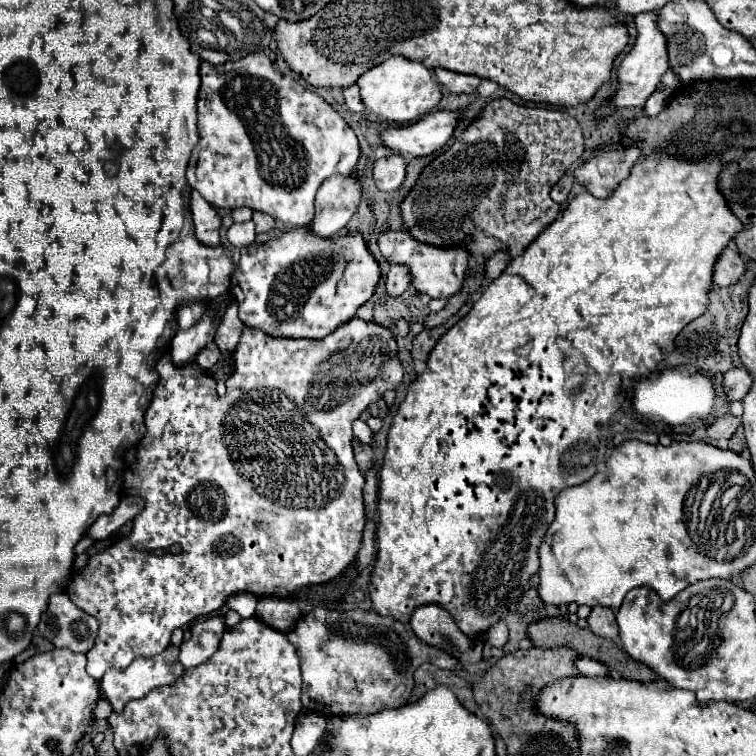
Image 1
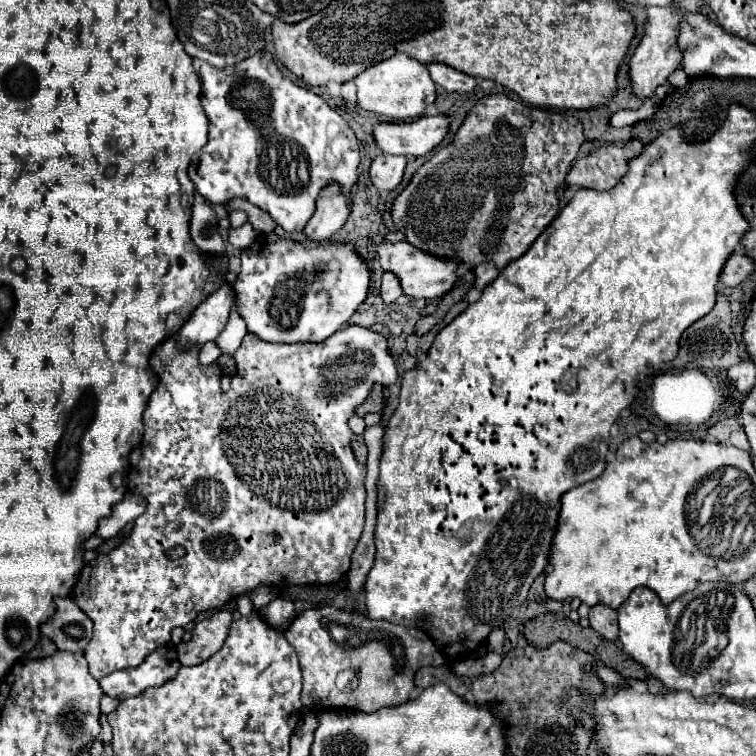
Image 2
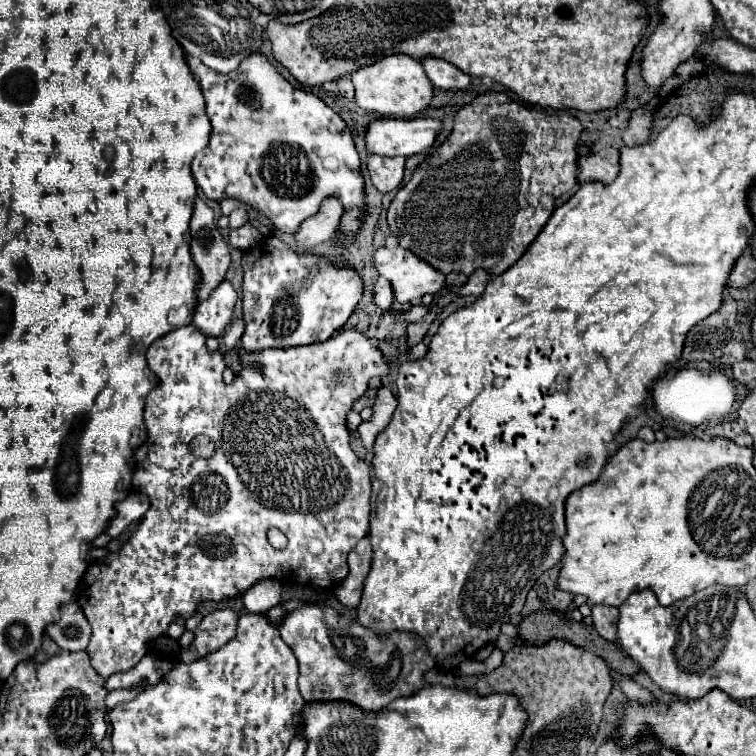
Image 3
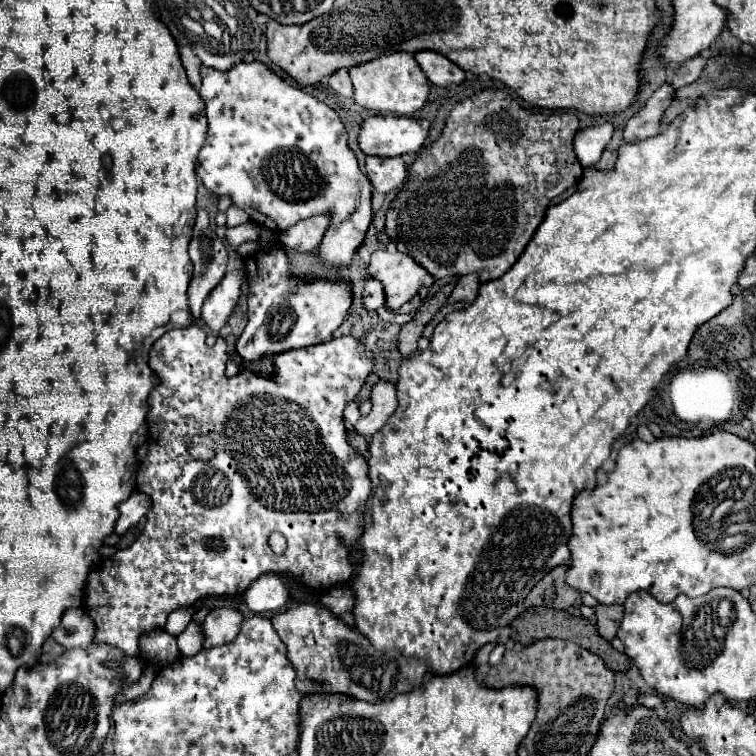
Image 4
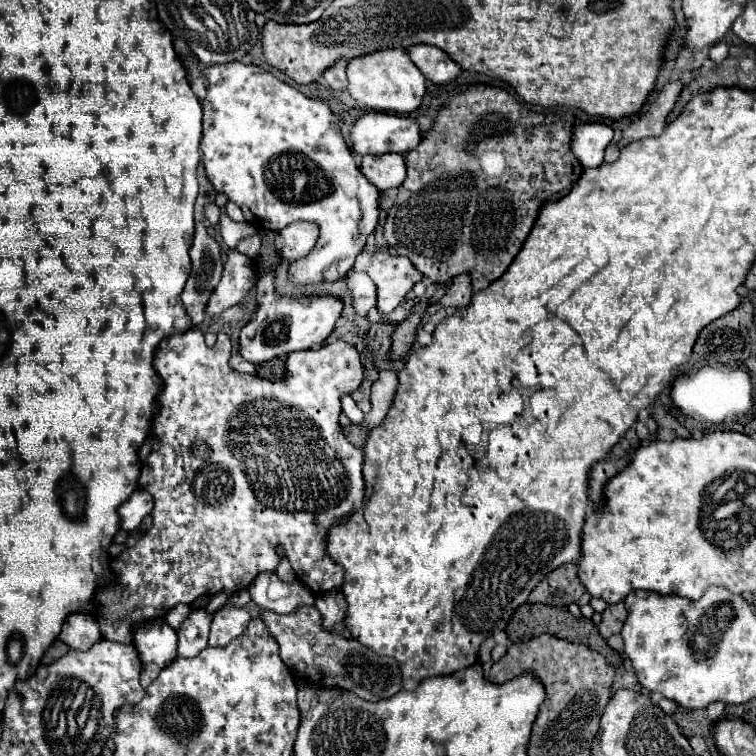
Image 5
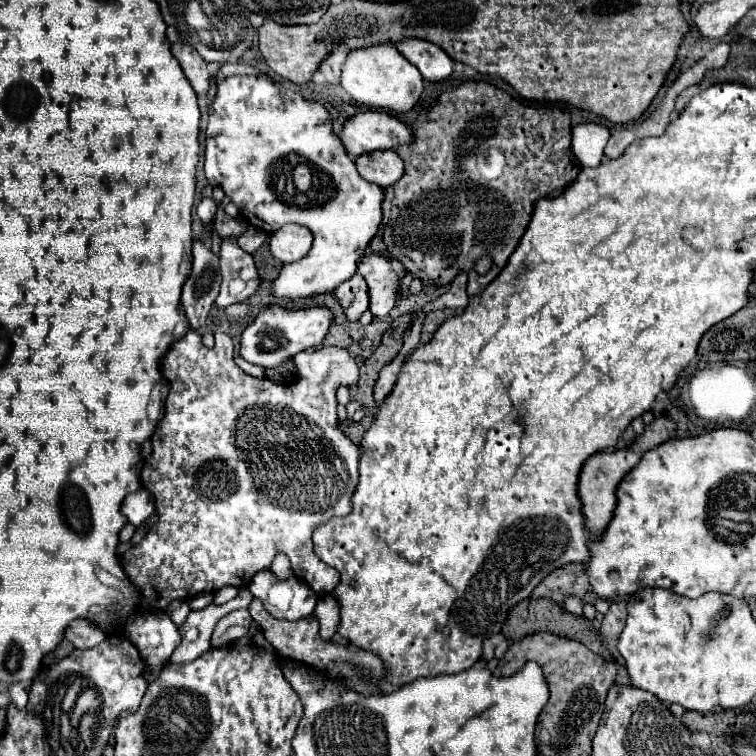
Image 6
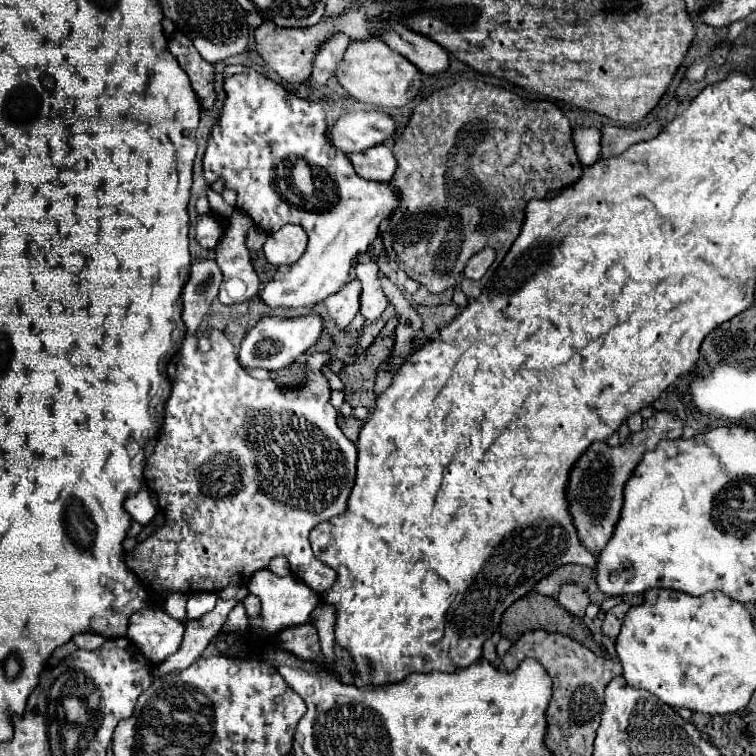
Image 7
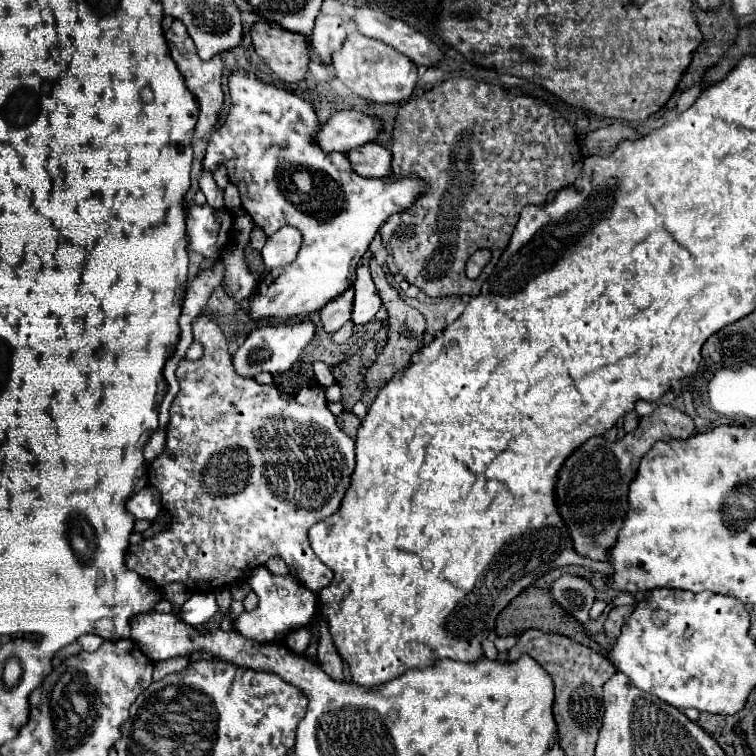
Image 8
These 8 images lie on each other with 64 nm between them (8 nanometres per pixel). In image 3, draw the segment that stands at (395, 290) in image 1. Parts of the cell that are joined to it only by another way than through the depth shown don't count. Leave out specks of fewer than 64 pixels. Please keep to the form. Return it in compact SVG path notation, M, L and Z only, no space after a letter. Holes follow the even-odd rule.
M380 276L380 278L376 280L372 300L374 300L374 304L376 304L376 306L380 306L380 308L384 308L384 310L388 310L388 308L392 306L392 302L394 302L392 286L390 286L390 282L388 282L386 278L382 278L382 276Z

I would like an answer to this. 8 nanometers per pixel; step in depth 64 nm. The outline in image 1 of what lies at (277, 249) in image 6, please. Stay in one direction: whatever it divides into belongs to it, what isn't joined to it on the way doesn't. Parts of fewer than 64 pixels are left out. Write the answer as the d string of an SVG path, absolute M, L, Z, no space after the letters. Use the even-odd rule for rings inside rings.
M330 176L316 194L316 214L310 230L316 236L332 238L354 216L360 204L360 186L352 176Z

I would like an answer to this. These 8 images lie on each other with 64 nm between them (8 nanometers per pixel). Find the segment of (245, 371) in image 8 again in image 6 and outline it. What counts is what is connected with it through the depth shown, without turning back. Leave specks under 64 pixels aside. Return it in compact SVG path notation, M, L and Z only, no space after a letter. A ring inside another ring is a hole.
M270 306L262 310L252 326L248 326L242 334L240 356L262 368L276 368L282 362L290 360L302 350L318 348L332 324L332 314L328 308L304 308L304 310L284 310L278 306Z

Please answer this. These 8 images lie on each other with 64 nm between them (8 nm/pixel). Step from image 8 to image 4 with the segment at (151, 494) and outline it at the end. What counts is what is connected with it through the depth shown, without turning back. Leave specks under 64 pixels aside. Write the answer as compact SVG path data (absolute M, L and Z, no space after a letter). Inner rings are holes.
M132 492L132 496L128 500L124 500L122 504L118 504L118 512L120 512L120 518L116 522L116 534L124 534L128 528L132 528L134 524L138 524L138 520L142 516L148 514L150 510L150 496L146 496L144 492Z

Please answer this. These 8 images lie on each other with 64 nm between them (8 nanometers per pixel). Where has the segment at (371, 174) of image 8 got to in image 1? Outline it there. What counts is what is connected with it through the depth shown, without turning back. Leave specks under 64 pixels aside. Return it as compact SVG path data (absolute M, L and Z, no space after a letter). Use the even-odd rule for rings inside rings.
M390 154L374 162L374 184L382 192L398 190L404 174L406 174L406 160L400 154Z

